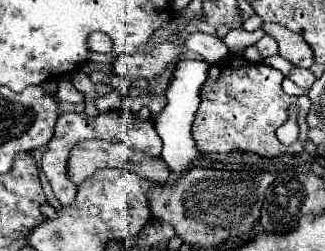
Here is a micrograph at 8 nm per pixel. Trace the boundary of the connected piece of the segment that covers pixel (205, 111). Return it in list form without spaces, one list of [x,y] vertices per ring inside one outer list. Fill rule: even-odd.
[[[229,56],[217,64],[213,64],[209,68],[209,78],[201,88],[201,106],[195,114],[195,122],[193,122],[193,138],[195,144],[199,148],[201,154],[205,152],[233,152],[233,150],[243,150],[243,152],[255,152],[259,156],[267,156],[267,158],[275,158],[281,154],[299,154],[303,150],[303,144],[307,142],[307,112],[309,112],[309,98],[307,96],[287,96],[281,88],[283,82],[283,74],[267,64],[255,64],[255,62],[247,62],[243,56]],[[287,106],[297,106],[299,108],[299,136],[303,136],[301,140],[297,140],[291,146],[283,146],[277,136],[275,130],[279,126],[283,126],[287,122]]]

